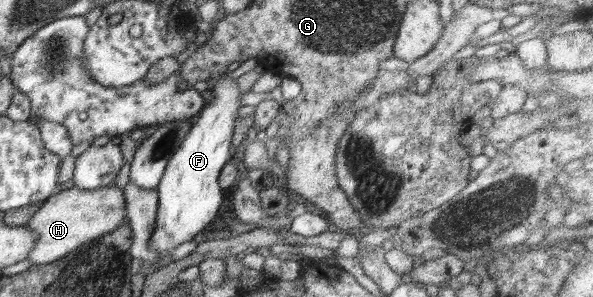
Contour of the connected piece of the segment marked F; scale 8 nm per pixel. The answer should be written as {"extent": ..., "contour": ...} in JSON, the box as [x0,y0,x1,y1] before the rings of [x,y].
{"extent":[150,73,243,256],"contour":[[[225,73],[211,86],[212,100],[205,101],[180,148],[167,161],[157,184],[157,219],[150,246],[162,256],[169,255],[181,243],[198,240],[203,229],[215,220],[217,211],[225,204],[218,180],[221,169],[237,158],[232,146],[233,123],[237,121],[237,114],[243,106],[242,93],[235,80],[233,75]]]}

